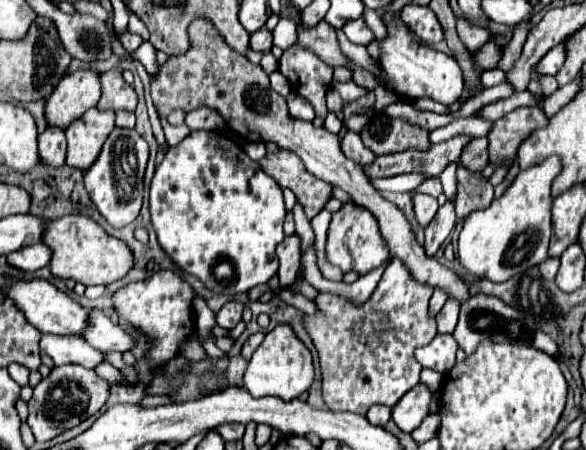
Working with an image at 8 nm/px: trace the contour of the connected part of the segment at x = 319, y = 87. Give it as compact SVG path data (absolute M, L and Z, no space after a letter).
M293 44L279 60L279 68L291 68L297 74L297 92L311 102L317 116L326 116L325 94L331 88L333 68L329 68L315 52Z

